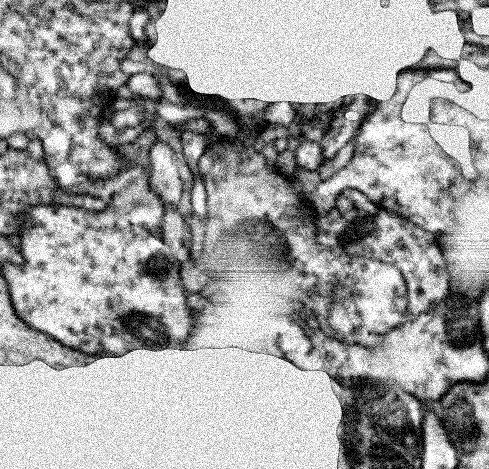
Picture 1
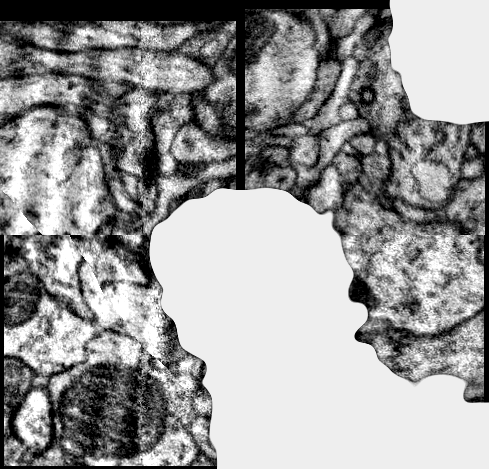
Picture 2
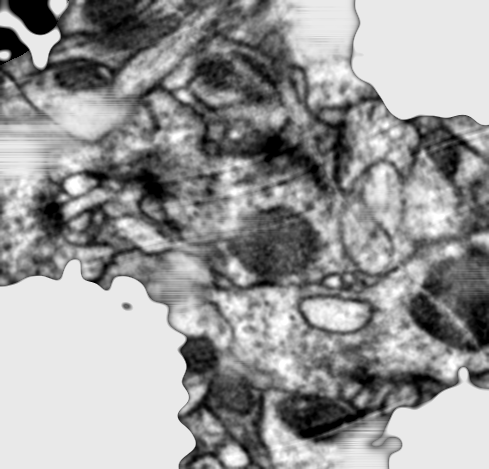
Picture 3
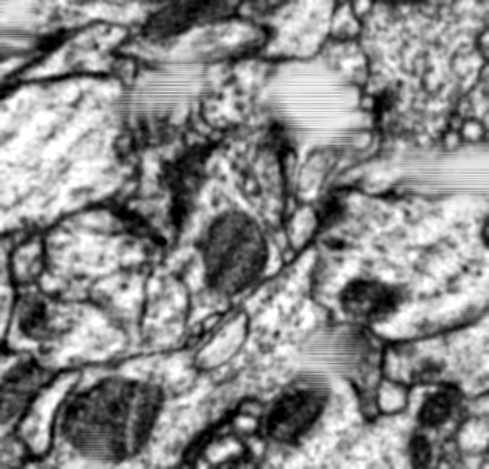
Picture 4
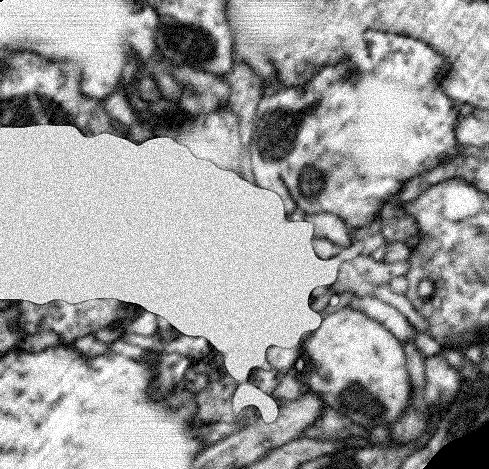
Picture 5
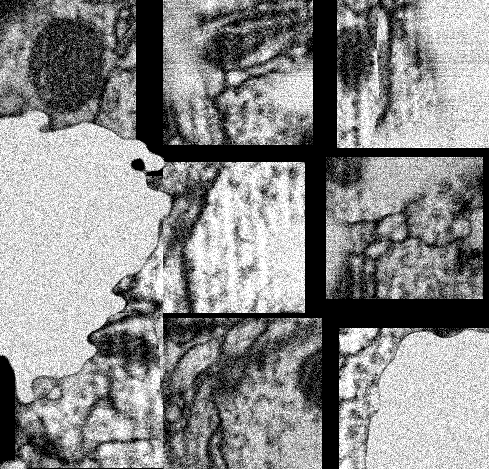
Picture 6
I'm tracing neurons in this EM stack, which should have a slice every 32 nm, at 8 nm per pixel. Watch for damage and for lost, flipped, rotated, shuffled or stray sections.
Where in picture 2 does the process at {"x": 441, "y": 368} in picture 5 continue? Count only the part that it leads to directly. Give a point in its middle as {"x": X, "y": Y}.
{"x": 340, "y": 13}

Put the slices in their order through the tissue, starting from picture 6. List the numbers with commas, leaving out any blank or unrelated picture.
6, 4, 3, 1, 2, 5

